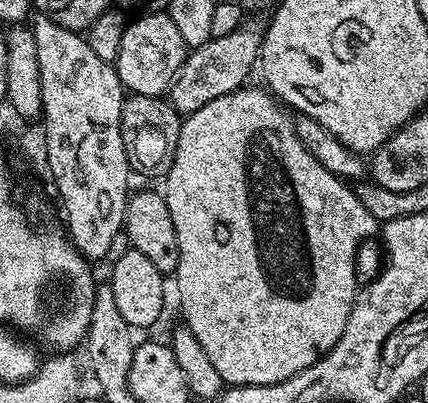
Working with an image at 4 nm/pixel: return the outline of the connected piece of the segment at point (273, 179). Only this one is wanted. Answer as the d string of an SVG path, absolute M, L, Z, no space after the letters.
M242 87L233 93L219 95L219 99L211 99L207 107L199 107L199 111L188 114L182 120L179 147L175 147L171 171L163 179L163 196L167 211L171 211L171 223L175 223L175 239L179 239L179 267L175 280L177 297L181 300L180 320L194 332L195 339L199 339L215 371L219 371L219 375L229 387L283 383L291 379L291 375L307 371L311 363L323 359L323 355L327 355L331 347L339 343L339 335L343 335L343 327L347 327L353 301L359 292L357 248L379 229L379 223L371 215L371 211L367 211L365 204L357 198L354 186L327 171L327 167L323 167L323 163L319 163L319 159L315 159L315 155L307 151L297 134L294 118L278 104L272 92L264 88L249 88Z

